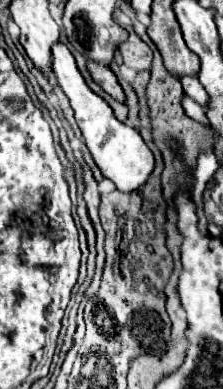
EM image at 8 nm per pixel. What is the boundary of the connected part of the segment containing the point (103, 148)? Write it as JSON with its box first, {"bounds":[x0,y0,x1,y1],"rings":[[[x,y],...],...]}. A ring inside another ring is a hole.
{"bounds":[51,42,155,192],"rings":[[[63,42],[53,44],[51,66],[53,66],[53,74],[57,78],[57,84],[61,86],[61,90],[65,92],[65,96],[71,102],[71,108],[75,110],[75,120],[81,128],[81,134],[83,134],[85,144],[91,152],[91,158],[99,166],[101,174],[105,178],[109,178],[117,186],[117,190],[121,190],[121,192],[131,192],[131,190],[143,186],[147,182],[147,176],[153,170],[155,160],[153,160],[151,150],[147,148],[147,144],[139,136],[139,132],[135,128],[119,122],[113,116],[109,104],[85,84],[83,76],[77,70],[73,54],[69,52],[69,48]]]}

